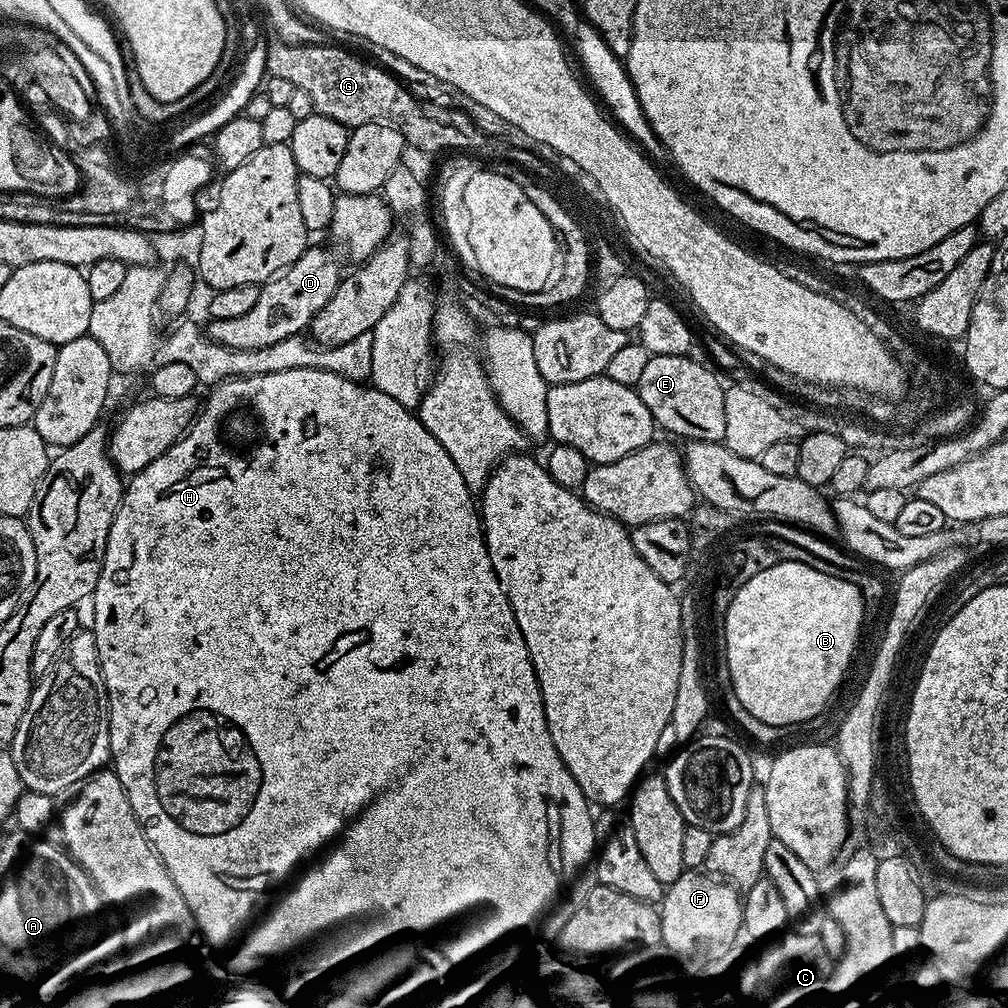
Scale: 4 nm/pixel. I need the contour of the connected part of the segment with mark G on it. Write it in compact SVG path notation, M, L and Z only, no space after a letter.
M277 38L270 40L266 44L268 53L264 59L267 75L292 82L298 90L306 90L315 115L334 118L334 122L349 130L367 124L390 126L402 134L409 149L417 148L420 152L460 154L467 146L468 136L458 125L431 116L436 114L409 94L407 88L379 64L364 61L344 48L332 48L331 43L304 46L287 45Z

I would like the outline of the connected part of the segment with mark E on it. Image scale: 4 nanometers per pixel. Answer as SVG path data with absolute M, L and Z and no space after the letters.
M653 356L650 358L650 362L646 362L644 373L642 378L636 383L636 391L640 393L642 402L646 402L646 410L650 410L652 419L656 421L657 425L661 429L664 428L668 432L673 432L676 436L685 436L685 441L691 442L693 440L715 440L717 442L723 441L724 435L726 434L726 402L724 401L724 394L726 391L725 385L720 385L720 380L715 376L715 371L712 368L698 365L697 362L691 360L688 356Z

